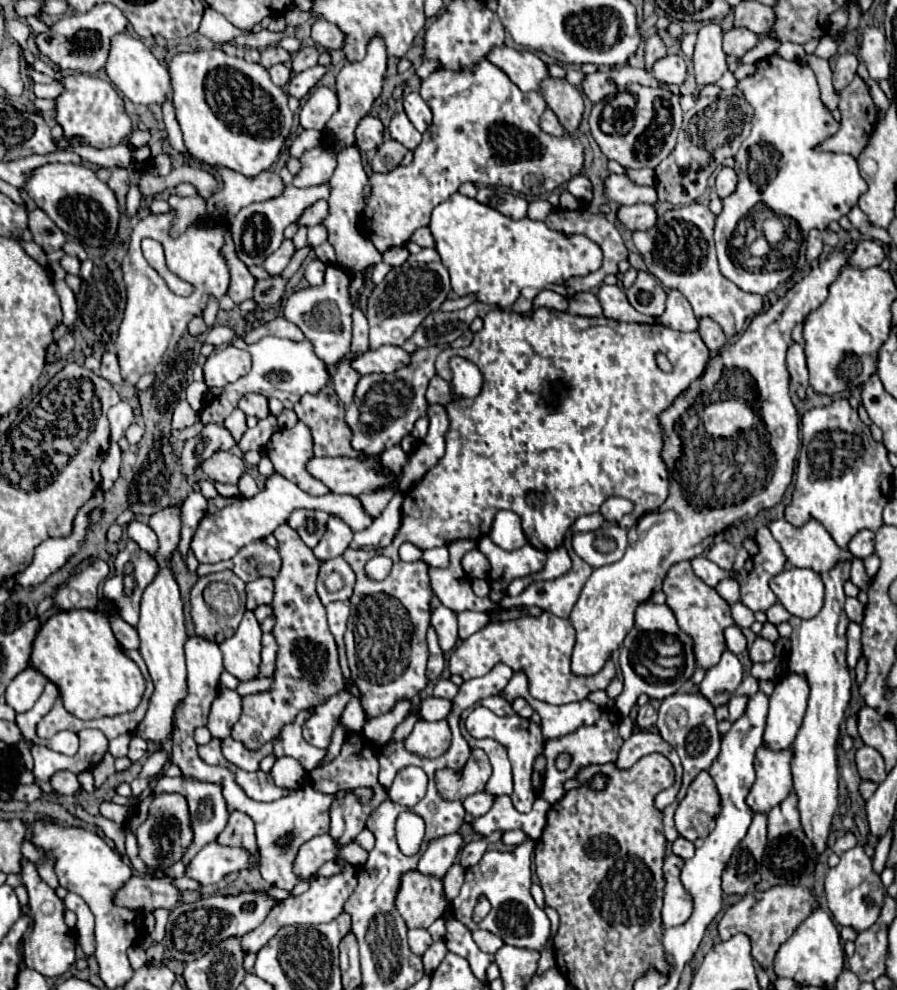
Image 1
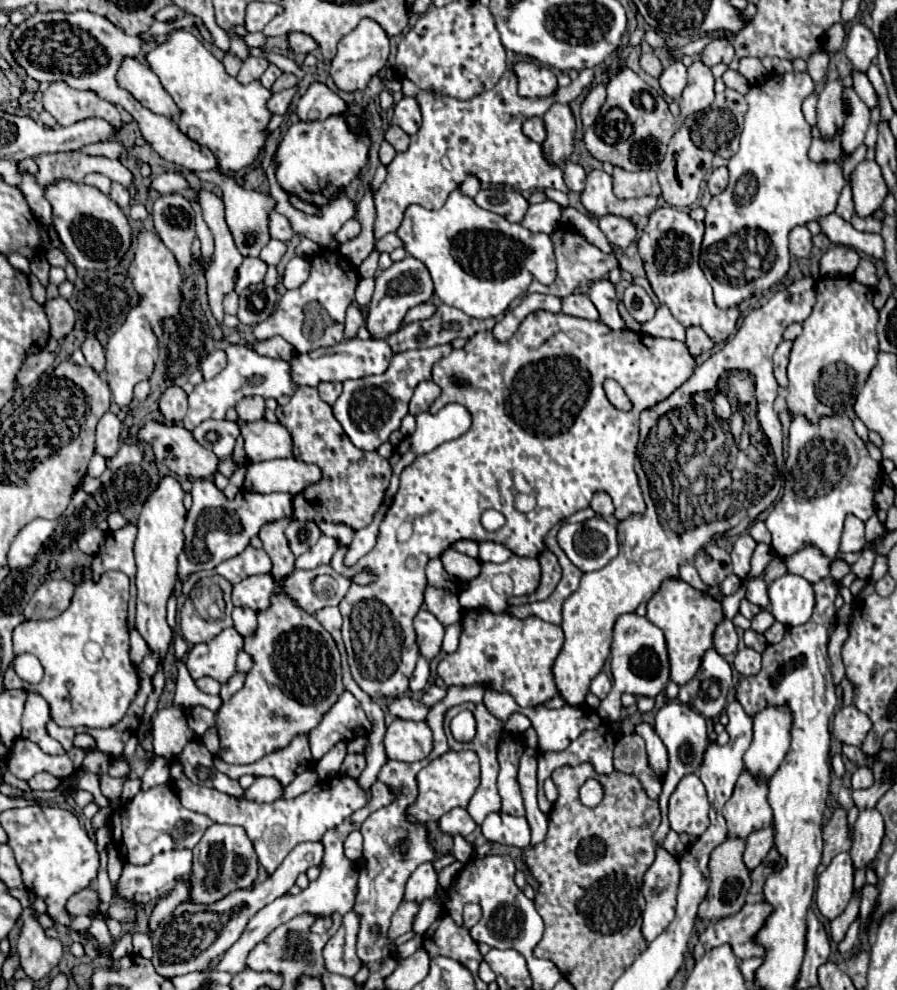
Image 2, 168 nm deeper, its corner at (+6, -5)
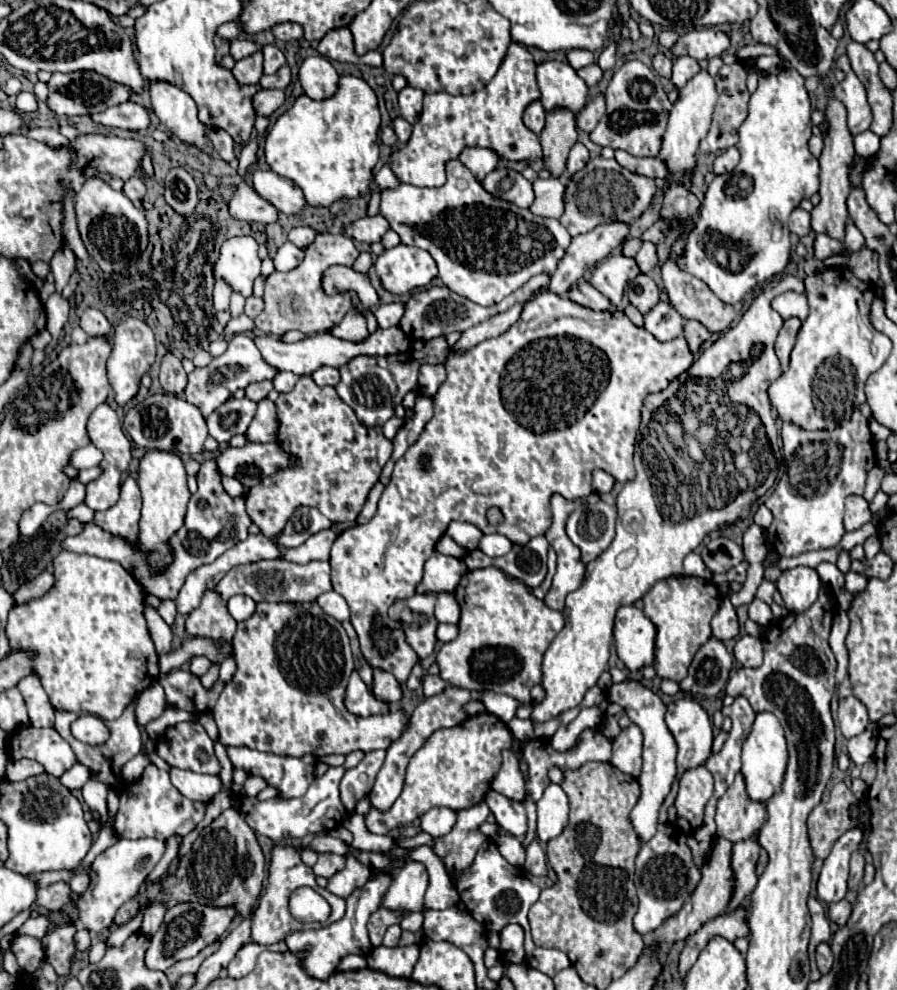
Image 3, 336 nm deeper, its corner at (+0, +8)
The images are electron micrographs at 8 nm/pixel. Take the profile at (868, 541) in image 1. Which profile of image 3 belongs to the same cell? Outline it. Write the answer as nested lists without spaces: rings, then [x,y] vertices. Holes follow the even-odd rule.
[[[851,495],[845,501],[845,531],[857,531],[869,521],[871,521],[869,503],[859,495]]]

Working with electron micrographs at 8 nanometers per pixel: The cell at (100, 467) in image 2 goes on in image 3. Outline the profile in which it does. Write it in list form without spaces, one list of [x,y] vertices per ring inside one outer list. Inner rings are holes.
[[[87,445],[83,449],[77,449],[73,453],[73,459],[71,459],[71,465],[77,467],[77,469],[89,469],[89,467],[95,467],[103,461],[103,453],[95,447],[95,445]]]

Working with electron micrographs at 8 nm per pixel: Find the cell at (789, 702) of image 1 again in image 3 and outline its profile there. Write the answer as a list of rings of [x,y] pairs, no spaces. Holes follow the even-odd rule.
[[[769,711],[757,713],[753,731],[749,733],[749,737],[743,743],[741,773],[747,783],[747,795],[755,801],[767,801],[773,793],[777,793],[781,789],[785,767],[787,767],[787,741],[785,741],[785,731],[783,731],[779,719]]]

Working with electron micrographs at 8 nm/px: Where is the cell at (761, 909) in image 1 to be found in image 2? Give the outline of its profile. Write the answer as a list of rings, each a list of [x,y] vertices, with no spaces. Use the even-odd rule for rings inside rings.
[[[757,902],[757,904],[745,904],[735,916],[709,922],[707,930],[699,936],[693,958],[697,960],[703,952],[721,944],[729,944],[739,960],[763,956],[765,950],[759,944],[755,944],[753,938],[761,930],[769,914],[771,906],[765,902]]]

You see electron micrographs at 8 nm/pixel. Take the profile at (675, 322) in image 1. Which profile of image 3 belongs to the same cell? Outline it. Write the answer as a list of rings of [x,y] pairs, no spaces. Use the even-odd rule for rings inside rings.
[[[659,301],[645,315],[645,329],[661,341],[669,341],[669,339],[679,337],[683,333],[683,323],[685,323],[685,319],[667,301]]]

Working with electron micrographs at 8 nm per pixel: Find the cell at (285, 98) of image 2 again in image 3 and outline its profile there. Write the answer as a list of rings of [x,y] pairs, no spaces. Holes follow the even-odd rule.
[[[263,89],[253,97],[253,107],[257,115],[271,115],[283,105],[283,101],[285,101],[283,89]]]

